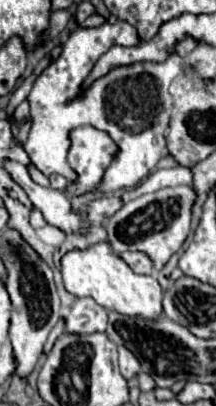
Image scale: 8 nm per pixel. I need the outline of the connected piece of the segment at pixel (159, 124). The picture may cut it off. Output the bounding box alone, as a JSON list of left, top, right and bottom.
[23,20,183,192]

